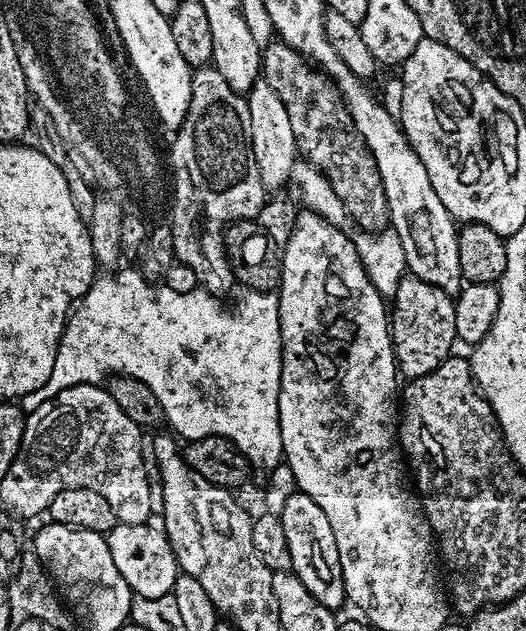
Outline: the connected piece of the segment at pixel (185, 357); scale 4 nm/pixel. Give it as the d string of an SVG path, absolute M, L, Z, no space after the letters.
M140 268L124 269L112 275L101 275L105 277L98 276L76 308L70 312L65 329L61 332L55 367L51 367L51 375L43 387L25 394L24 408L32 411L67 387L104 382L114 371L139 379L147 383L151 391L155 391L155 399L165 412L165 421L173 424L172 432L178 438L191 442L207 435L219 435L232 442L248 459L252 468L273 469L279 465L273 473L273 483L265 497L264 508L280 515L287 499L291 499L295 492L295 486L293 472L288 465L281 463L284 453L278 417L282 369L278 294L249 291L238 303L237 309L229 310L221 302L224 300L220 296L210 293L204 287L186 293L171 291L171 287L147 279Z

